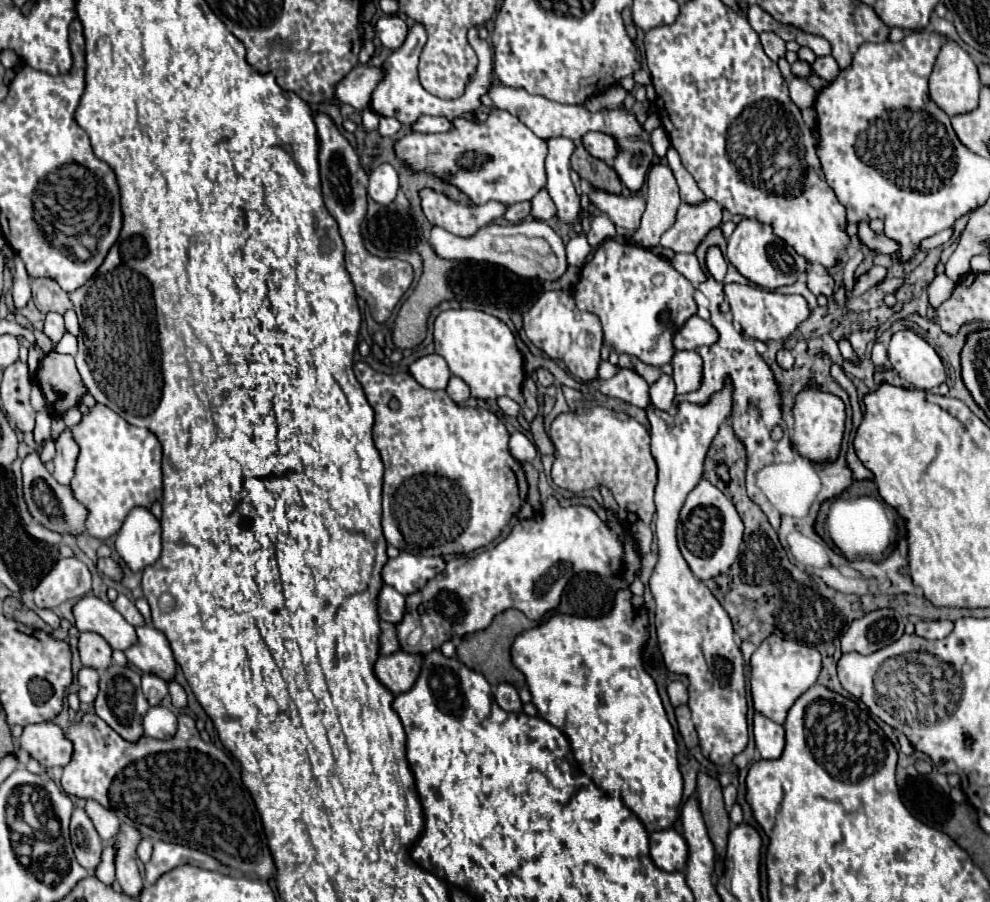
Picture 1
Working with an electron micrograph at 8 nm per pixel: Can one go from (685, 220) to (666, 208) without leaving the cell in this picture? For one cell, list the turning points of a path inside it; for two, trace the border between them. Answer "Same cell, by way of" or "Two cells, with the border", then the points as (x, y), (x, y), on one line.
Two cells, with the border (659, 244), (662, 235), (668, 229), (670, 229), (672, 225), (674, 225), (679, 206), (683, 203), (683, 201)

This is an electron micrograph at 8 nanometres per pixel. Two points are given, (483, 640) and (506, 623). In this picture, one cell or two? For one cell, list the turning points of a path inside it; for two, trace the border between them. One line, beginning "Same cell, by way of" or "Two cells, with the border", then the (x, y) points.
Same cell, by way of (495, 632)

